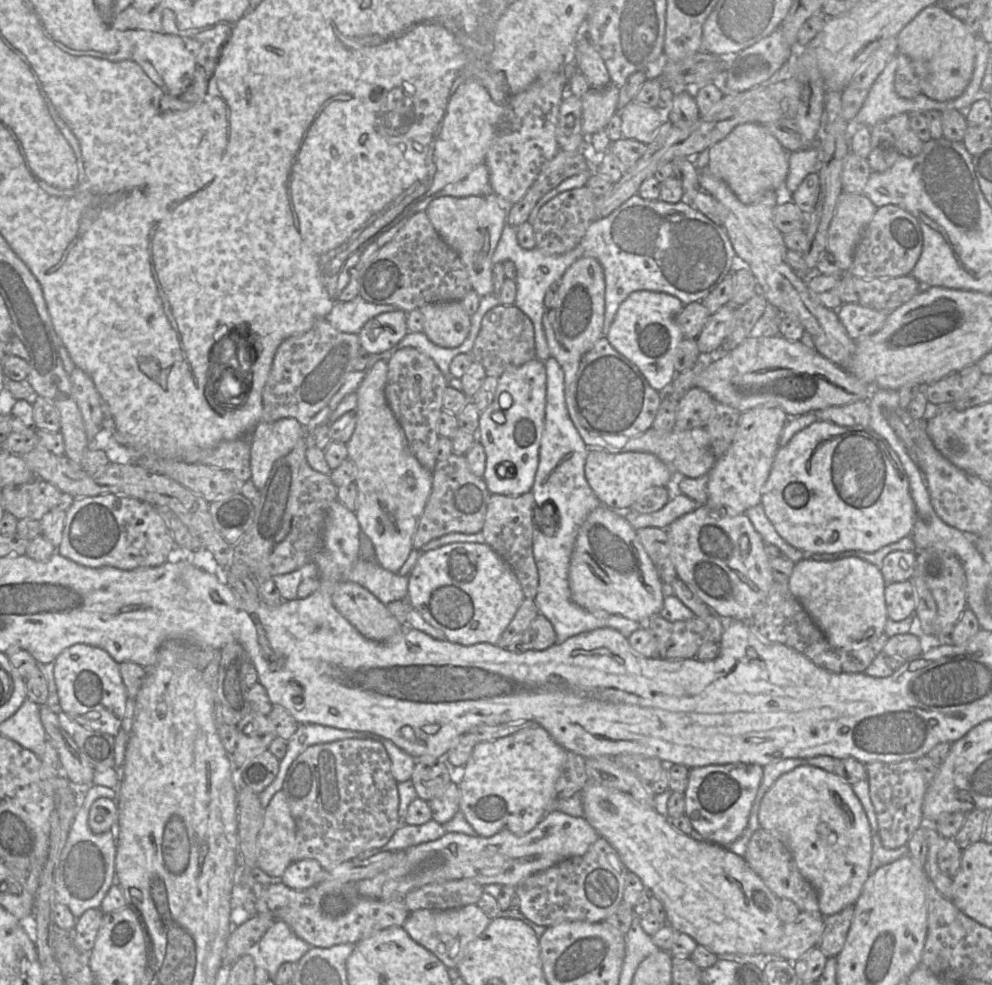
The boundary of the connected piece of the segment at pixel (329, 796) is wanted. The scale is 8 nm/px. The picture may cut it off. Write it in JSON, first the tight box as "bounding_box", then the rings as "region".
{"bounding_box":[283,739,401,869],"region":[[[342,739],[329,743],[315,744],[303,751],[290,765],[283,783],[284,791],[291,815],[296,823],[296,861],[315,859],[324,869],[332,869],[336,865],[357,857],[360,853],[385,845],[401,824],[399,810],[399,793],[397,781],[392,775],[391,760],[382,743],[373,739]]]}

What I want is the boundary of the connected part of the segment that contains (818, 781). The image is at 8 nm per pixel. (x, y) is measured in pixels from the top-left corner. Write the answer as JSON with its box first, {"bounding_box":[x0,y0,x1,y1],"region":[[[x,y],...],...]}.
{"bounding_box":[758,766,872,916],"region":[[[798,766],[781,775],[766,791],[758,822],[789,849],[801,875],[814,887],[823,916],[854,906],[870,875],[872,843],[867,816],[851,785],[834,772]]]}

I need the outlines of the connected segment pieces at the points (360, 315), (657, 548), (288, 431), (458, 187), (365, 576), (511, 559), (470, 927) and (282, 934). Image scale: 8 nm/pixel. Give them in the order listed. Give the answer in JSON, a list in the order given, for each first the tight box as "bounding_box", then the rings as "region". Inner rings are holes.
[{"bounding_box":[325,295,400,334],"region":[[[358,295],[351,301],[335,302],[325,318],[331,326],[341,332],[358,334],[370,319],[395,310],[400,309],[394,305],[370,303]]]},{"bounding_box":[635,527,677,584],"region":[[[646,527],[635,531],[639,541],[656,567],[661,581],[671,584],[677,578],[677,572],[671,560],[666,529]]]},{"bounding_box":[251,418,306,489],"region":[[[295,418],[261,421],[251,432],[251,480],[257,489],[266,483],[274,463],[288,454],[306,430]]]},{"bounding_box":[415,163,493,212],"region":[[[483,163],[476,166],[464,179],[449,184],[442,190],[428,197],[415,207],[415,212],[426,211],[429,204],[441,197],[467,197],[492,194],[493,189],[489,182],[489,171]]]},{"bounding_box":[347,557,408,605],"region":[[[360,557],[349,572],[347,580],[361,585],[387,605],[396,600],[407,599],[408,576],[385,570],[375,559]]]},{"bounding_box":[481,491,541,599],"region":[[[532,491],[520,496],[504,496],[491,494],[483,528],[481,530],[487,543],[516,574],[525,598],[534,599],[539,584],[539,575],[533,556],[533,533],[535,527],[535,511],[541,507],[536,505]]]},{"bounding_box":[403,904,490,969],"region":[[[469,904],[450,910],[415,910],[404,922],[403,928],[415,942],[435,954],[448,969],[455,969],[463,959],[468,944],[482,934],[490,921],[476,904]]]},{"bounding_box":[252,919,311,969],"region":[[[276,919],[260,941],[253,946],[252,954],[256,967],[262,967],[267,962],[273,964],[276,969],[276,965],[284,962],[297,963],[310,948],[311,945],[298,937],[287,923]]]}]

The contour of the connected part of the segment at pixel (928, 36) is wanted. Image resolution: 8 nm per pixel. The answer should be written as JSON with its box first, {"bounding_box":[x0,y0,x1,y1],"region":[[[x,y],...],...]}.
{"bounding_box":[897,4,975,102],"region":[[[940,4],[923,9],[897,36],[898,53],[914,62],[920,79],[921,93],[939,102],[955,99],[969,85],[975,66],[975,42],[973,34],[964,21],[952,16]]]}

